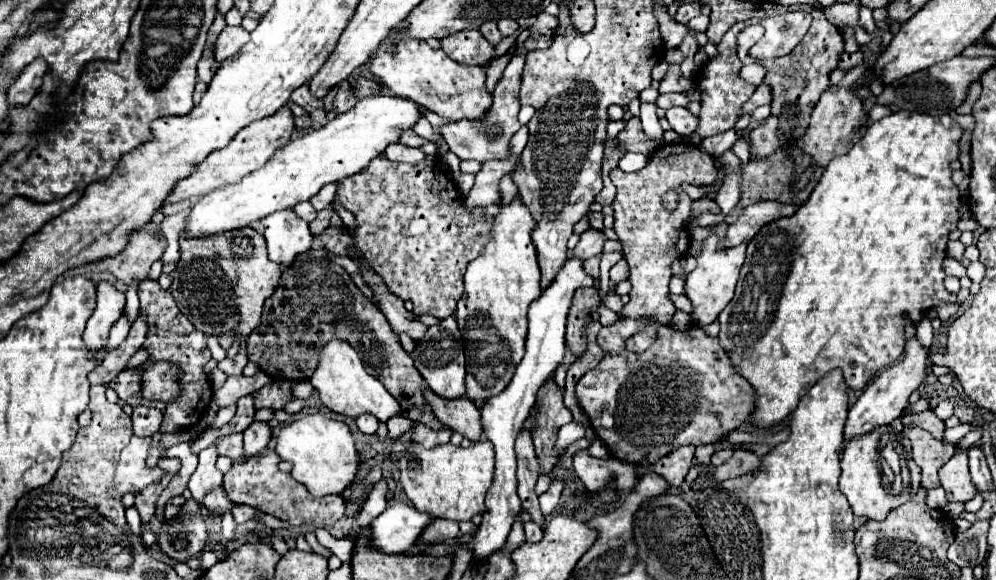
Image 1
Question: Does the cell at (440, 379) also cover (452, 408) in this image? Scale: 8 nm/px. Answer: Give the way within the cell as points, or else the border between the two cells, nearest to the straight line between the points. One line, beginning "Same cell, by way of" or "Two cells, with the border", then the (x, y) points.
Two cells, with the border (427, 387), (431, 389), (433, 393), (436, 393), (441, 397), (445, 397), (445, 399), (458, 399), (459, 397), (466, 396)

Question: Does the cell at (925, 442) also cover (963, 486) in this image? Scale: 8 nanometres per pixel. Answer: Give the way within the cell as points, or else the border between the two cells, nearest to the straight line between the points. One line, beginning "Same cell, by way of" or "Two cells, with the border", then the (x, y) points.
Two cells, with the border (941, 486), (939, 469), (956, 453)

